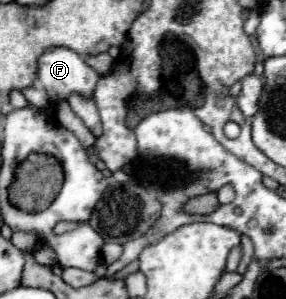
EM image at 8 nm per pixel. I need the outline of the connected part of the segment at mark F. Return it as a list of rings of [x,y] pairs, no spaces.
[[[51,48],[45,50],[37,60],[37,78],[49,98],[59,102],[67,100],[73,92],[91,96],[101,74],[87,66],[83,58],[73,50]]]

